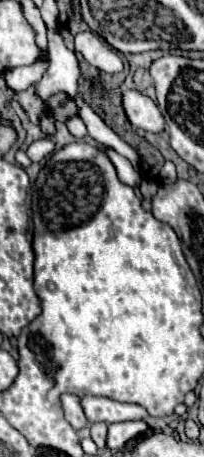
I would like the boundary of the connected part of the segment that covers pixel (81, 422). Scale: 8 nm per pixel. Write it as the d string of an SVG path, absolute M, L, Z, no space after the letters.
M63 395L61 397L61 405L63 405L63 411L65 411L65 419L71 423L71 427L75 431L83 429L89 425L85 413L83 413L83 407L81 407L81 397L77 395Z

